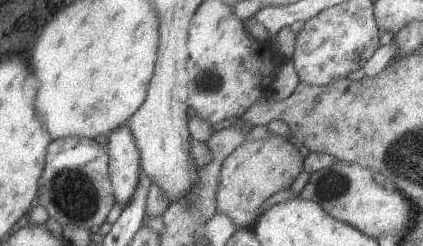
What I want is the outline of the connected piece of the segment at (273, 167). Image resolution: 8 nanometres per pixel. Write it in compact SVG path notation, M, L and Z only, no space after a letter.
M280 135L249 140L237 146L221 166L221 181L216 195L217 212L230 216L239 229L252 228L252 224L260 216L258 210L262 203L274 193L289 188L303 171L303 160L298 145Z

